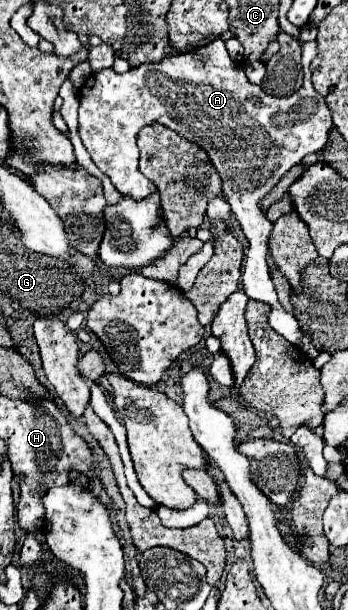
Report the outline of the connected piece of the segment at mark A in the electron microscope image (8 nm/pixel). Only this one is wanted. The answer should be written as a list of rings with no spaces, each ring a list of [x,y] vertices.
[[[213,38],[207,46],[165,56],[161,62],[141,64],[125,74],[117,74],[113,68],[91,74],[79,91],[78,109],[78,133],[91,160],[111,178],[121,194],[143,198],[157,190],[138,168],[137,134],[145,124],[161,122],[207,150],[213,166],[217,166],[217,172],[223,178],[225,200],[231,204],[231,210],[249,240],[241,276],[243,290],[251,300],[271,302],[273,310],[269,314],[269,324],[273,330],[301,348],[309,358],[319,356],[319,350],[313,348],[313,336],[303,332],[301,324],[281,308],[269,274],[267,252],[273,222],[267,218],[267,210],[261,208],[261,200],[285,172],[305,156],[323,150],[327,142],[331,112],[325,98],[313,88],[309,70],[309,64],[317,54],[316,41],[302,42],[303,86],[289,98],[277,98],[265,92],[263,86],[249,82],[243,70],[245,64],[229,56],[223,38]]]

